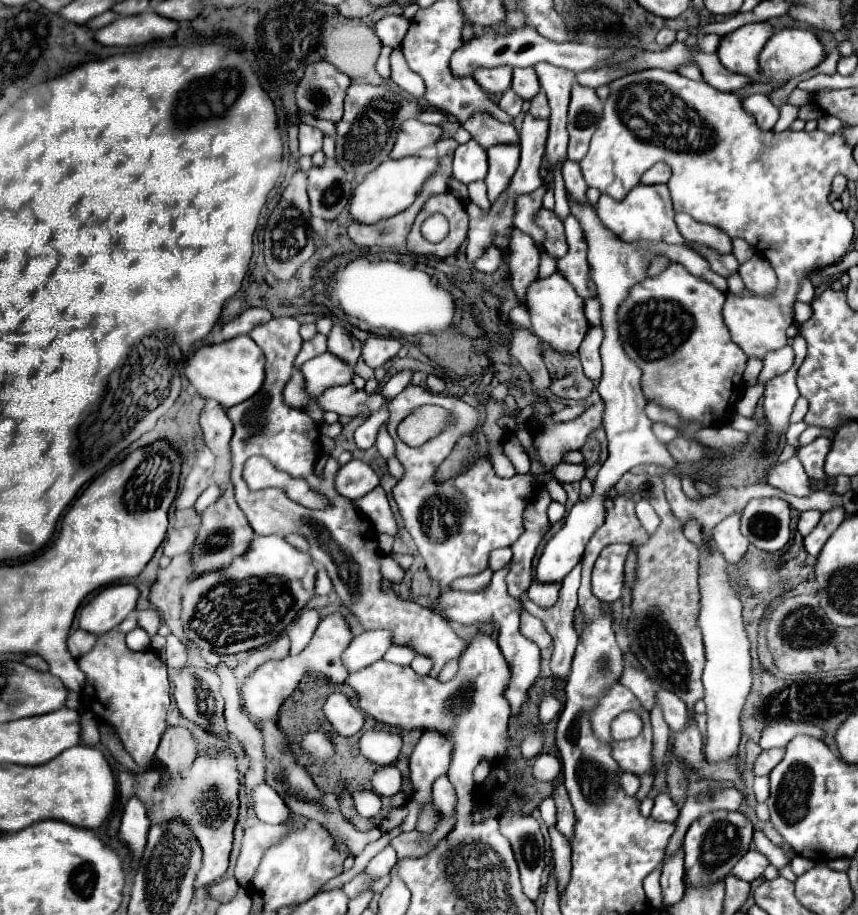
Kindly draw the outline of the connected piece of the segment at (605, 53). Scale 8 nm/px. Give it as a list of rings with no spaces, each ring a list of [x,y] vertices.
[[[495,23],[487,29],[479,29],[473,39],[463,43],[451,57],[451,71],[457,77],[471,75],[479,67],[499,67],[499,65],[509,65],[509,67],[533,67],[541,61],[547,61],[551,65],[571,69],[575,73],[591,69],[597,61],[603,61],[611,57],[615,51],[613,49],[597,49],[585,43],[555,43],[547,41],[539,31],[531,25],[523,27],[507,27],[505,23]]]

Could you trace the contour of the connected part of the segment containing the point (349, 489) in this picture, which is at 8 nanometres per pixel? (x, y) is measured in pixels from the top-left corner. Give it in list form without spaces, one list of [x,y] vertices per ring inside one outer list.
[[[351,459],[349,463],[345,463],[335,475],[335,489],[347,499],[359,499],[377,485],[379,477],[375,475],[375,471],[359,459]]]

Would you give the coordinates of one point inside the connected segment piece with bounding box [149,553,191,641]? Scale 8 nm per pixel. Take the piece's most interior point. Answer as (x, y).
(166, 592)

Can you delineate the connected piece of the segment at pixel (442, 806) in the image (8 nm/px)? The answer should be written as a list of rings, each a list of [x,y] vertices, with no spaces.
[[[443,775],[433,783],[433,807],[441,817],[447,817],[455,811],[455,805],[457,805],[455,787]]]

